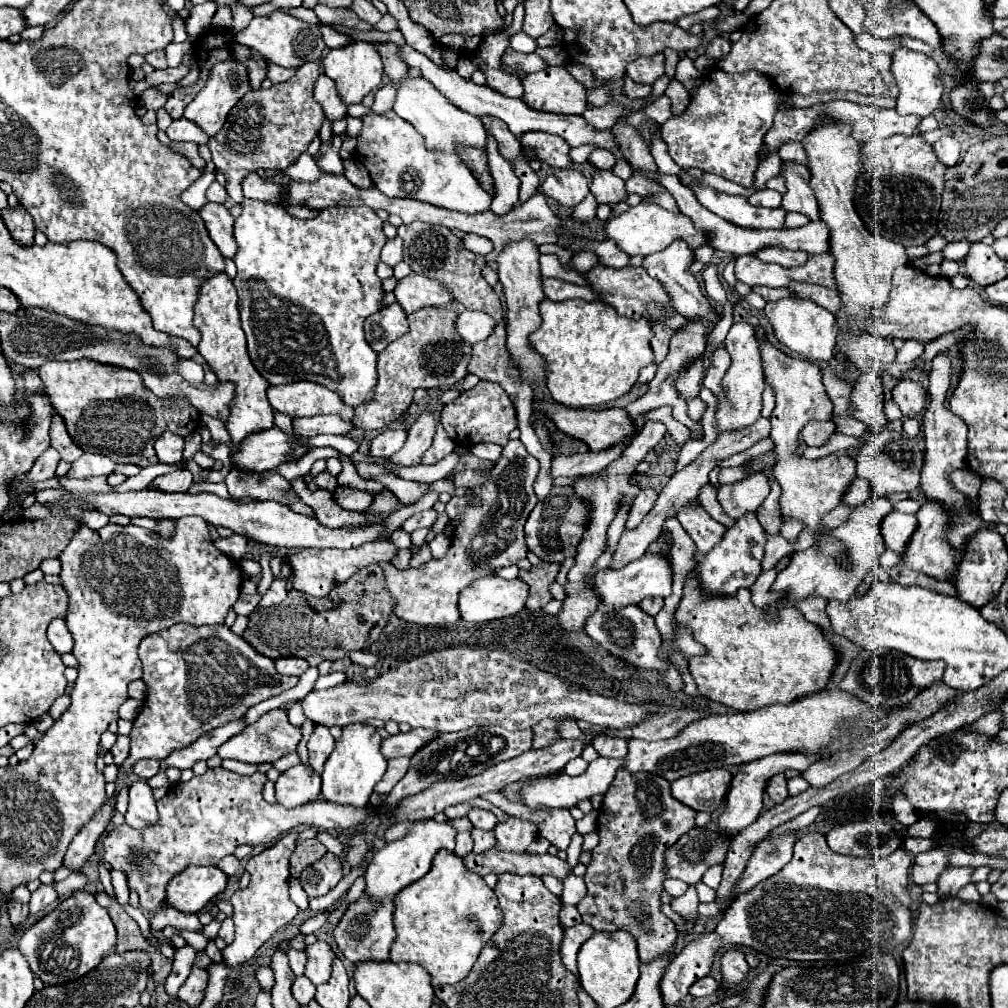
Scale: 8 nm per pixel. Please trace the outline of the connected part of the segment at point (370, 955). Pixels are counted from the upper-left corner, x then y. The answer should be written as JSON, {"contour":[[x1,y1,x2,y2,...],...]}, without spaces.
{"contour":[[359,898,347,908,341,922,335,928,335,940,343,956,353,964,359,962,389,962,389,948,395,942,393,906,369,906,365,898]]}

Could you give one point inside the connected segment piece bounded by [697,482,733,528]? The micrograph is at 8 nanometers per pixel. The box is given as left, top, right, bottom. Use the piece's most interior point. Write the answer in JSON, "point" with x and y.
{"point":[708,496]}

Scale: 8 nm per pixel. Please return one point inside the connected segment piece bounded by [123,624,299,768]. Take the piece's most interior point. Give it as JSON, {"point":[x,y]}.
{"point":[198,677]}

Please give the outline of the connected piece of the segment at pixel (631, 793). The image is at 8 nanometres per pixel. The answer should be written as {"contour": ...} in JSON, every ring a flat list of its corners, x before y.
{"contour":[[617,770,615,780,611,782,609,790,605,792,603,806,599,810,599,844,593,848,593,858,587,864,585,872,585,884,587,884,587,896,577,904,577,910,585,924,589,924,595,930,615,932,615,930,627,930,635,934,637,946,639,946,639,958,641,962,649,962,657,958,657,954,673,952,673,944,677,938,675,924,659,910,659,894,663,890,663,852,669,848,677,838,681,838,685,832,689,832,695,826,695,810,681,804,671,796,671,782,661,776,651,776,647,772,629,772,629,770]]}

